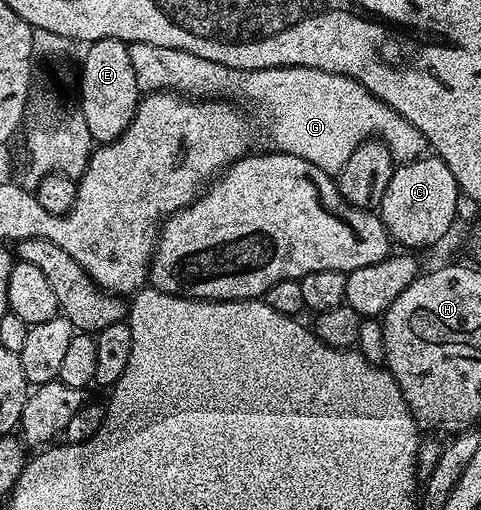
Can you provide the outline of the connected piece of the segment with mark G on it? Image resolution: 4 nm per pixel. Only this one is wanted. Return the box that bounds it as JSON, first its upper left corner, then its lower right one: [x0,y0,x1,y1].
[129,44,428,174]

